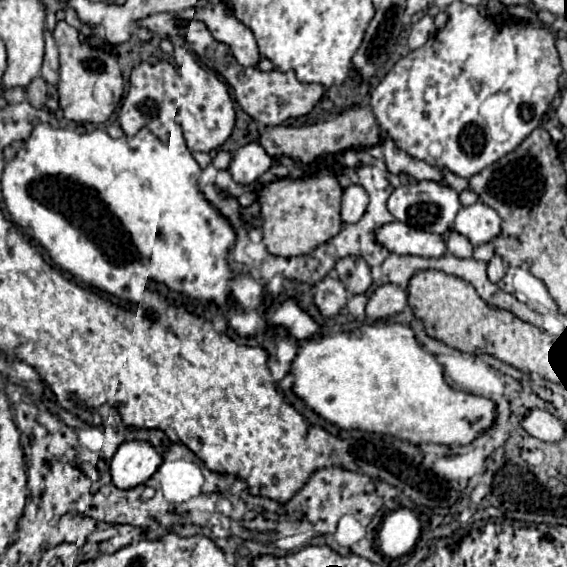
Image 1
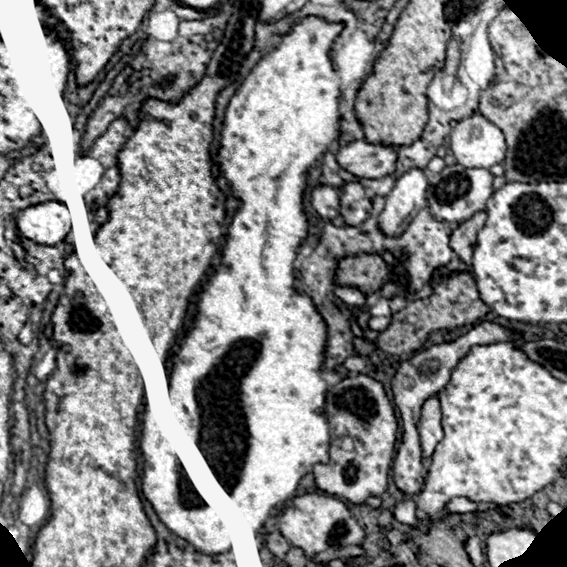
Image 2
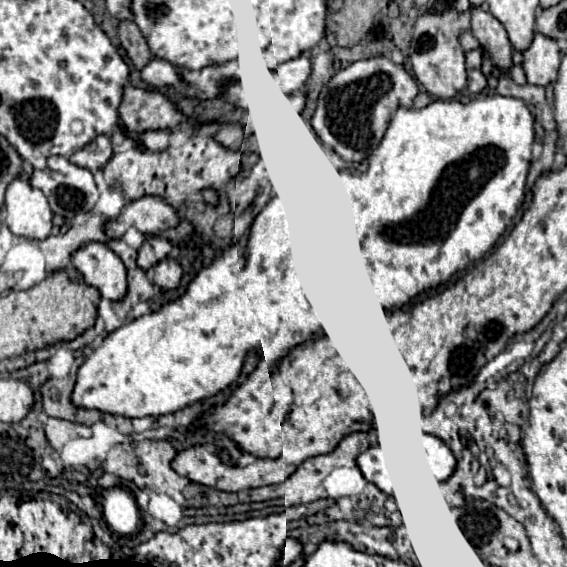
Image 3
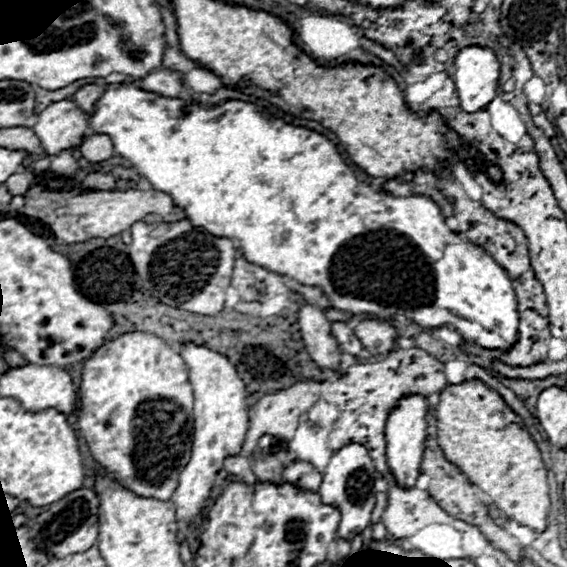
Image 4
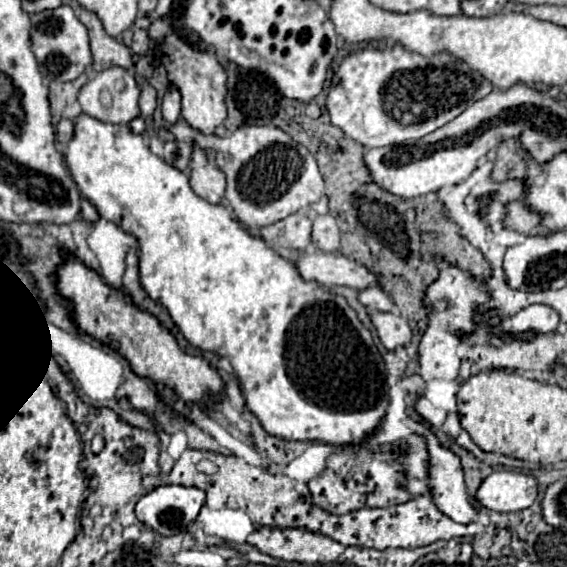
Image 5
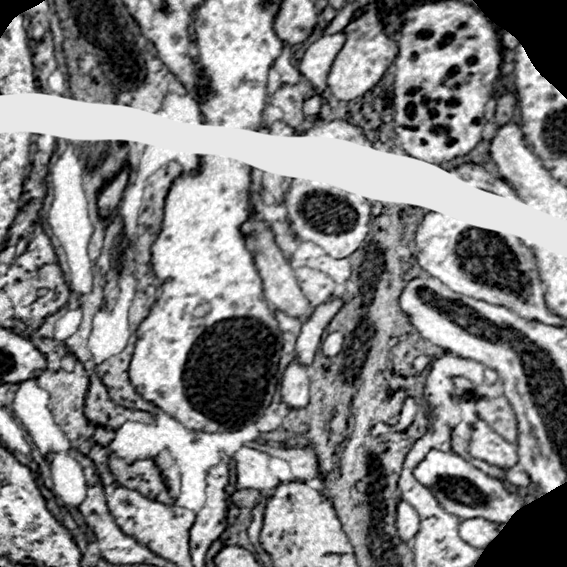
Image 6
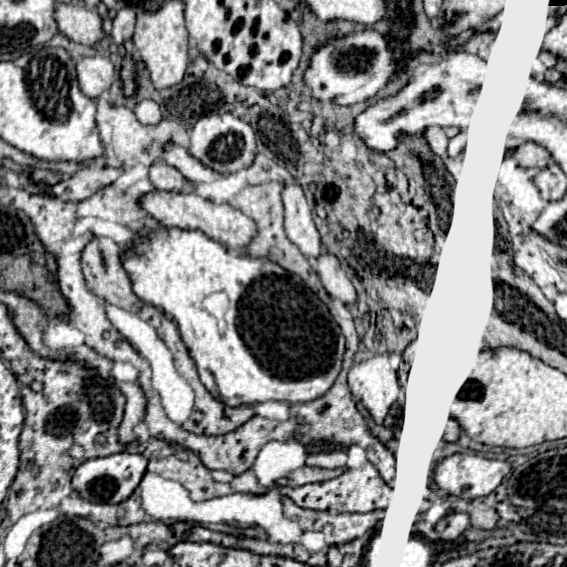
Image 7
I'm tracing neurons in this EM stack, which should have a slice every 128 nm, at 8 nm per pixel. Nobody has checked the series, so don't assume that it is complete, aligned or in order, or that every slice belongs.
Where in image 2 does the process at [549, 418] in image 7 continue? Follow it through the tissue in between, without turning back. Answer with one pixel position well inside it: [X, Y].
[391, 106]

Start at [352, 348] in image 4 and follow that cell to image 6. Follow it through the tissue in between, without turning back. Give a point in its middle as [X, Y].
[312, 328]

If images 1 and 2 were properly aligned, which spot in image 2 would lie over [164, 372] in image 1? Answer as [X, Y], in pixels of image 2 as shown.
[149, 259]

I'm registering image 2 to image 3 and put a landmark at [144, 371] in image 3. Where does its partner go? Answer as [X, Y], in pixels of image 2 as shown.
[276, 115]

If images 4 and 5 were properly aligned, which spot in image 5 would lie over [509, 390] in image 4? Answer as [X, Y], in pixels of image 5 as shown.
[482, 447]

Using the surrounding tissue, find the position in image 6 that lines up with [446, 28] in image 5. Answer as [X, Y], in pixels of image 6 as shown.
[559, 206]

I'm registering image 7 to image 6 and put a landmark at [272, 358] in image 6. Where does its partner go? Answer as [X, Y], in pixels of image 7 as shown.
[306, 290]

